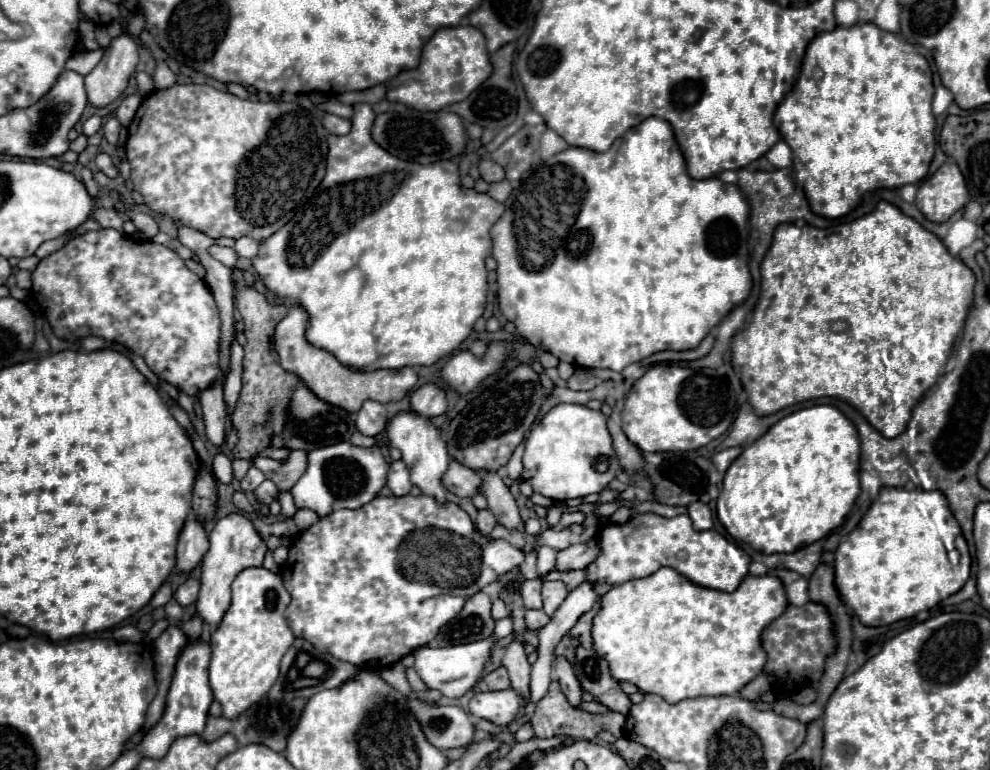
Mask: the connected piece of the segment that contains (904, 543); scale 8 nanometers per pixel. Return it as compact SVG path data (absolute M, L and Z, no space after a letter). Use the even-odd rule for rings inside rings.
M883 488L855 530L835 550L835 586L841 600L853 608L865 626L893 624L933 608L937 602L960 590L970 577L971 557L967 542L960 534L960 526L949 510L947 498L939 494L939 490Z

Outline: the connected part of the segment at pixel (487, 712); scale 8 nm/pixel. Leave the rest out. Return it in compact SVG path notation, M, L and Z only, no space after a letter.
M507 688L497 692L477 692L469 702L469 712L493 724L507 726L511 720L515 720L521 706L523 698L513 688Z

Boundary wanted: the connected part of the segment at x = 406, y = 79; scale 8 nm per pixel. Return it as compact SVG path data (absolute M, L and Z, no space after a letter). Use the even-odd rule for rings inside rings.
M451 26L437 30L423 46L421 62L415 70L401 72L387 92L387 100L401 102L415 110L439 110L447 104L463 102L493 72L485 36L473 26Z

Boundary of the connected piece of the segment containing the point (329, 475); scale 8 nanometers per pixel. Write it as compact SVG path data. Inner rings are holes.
M339 442L333 446L323 446L307 454L307 470L299 482L289 490L295 498L297 508L309 508L325 518L333 510L359 508L379 496L381 488L387 484L389 464L385 462L379 446L359 448L351 442Z

